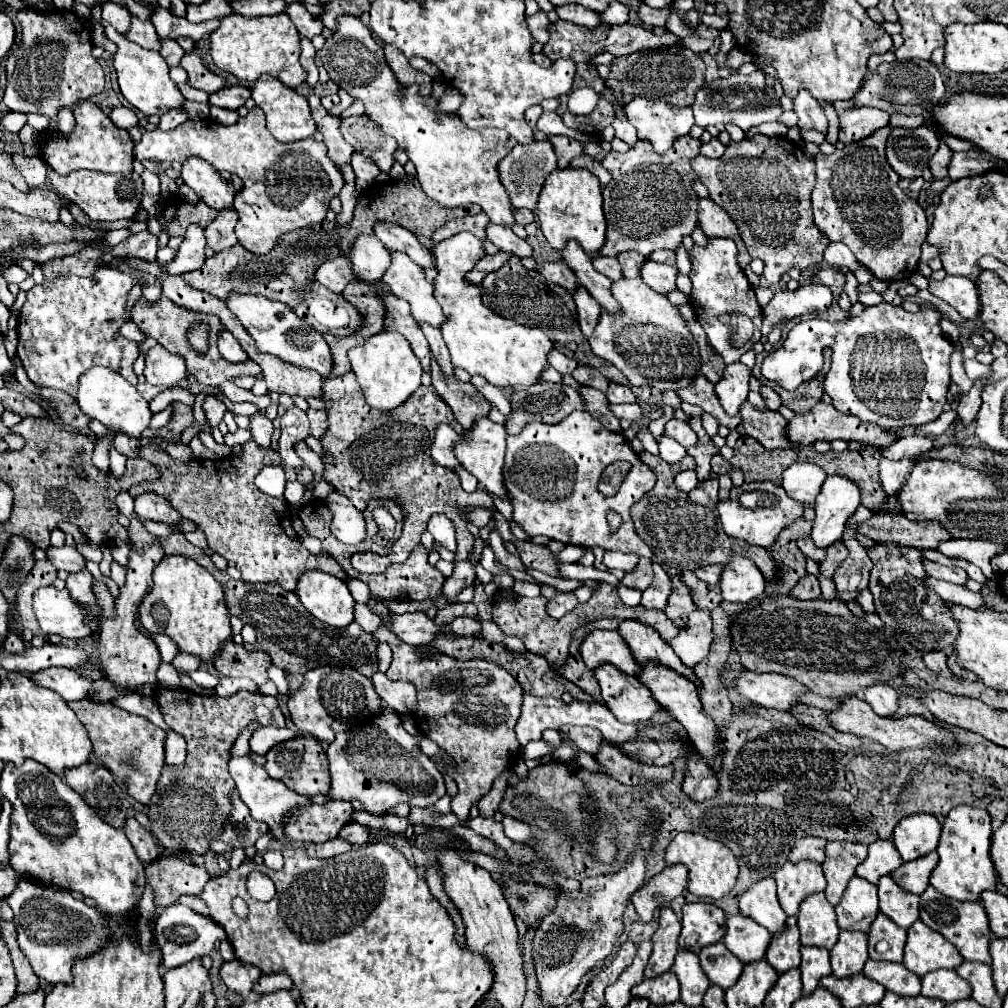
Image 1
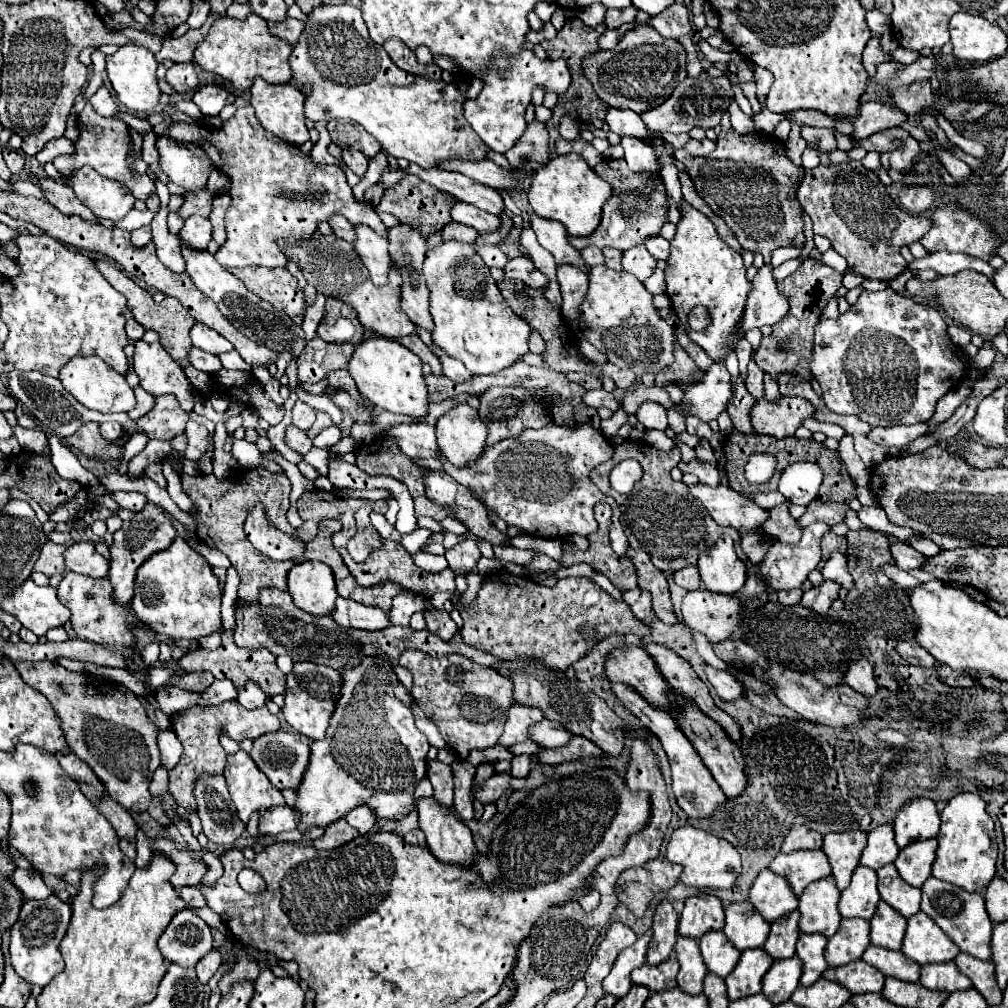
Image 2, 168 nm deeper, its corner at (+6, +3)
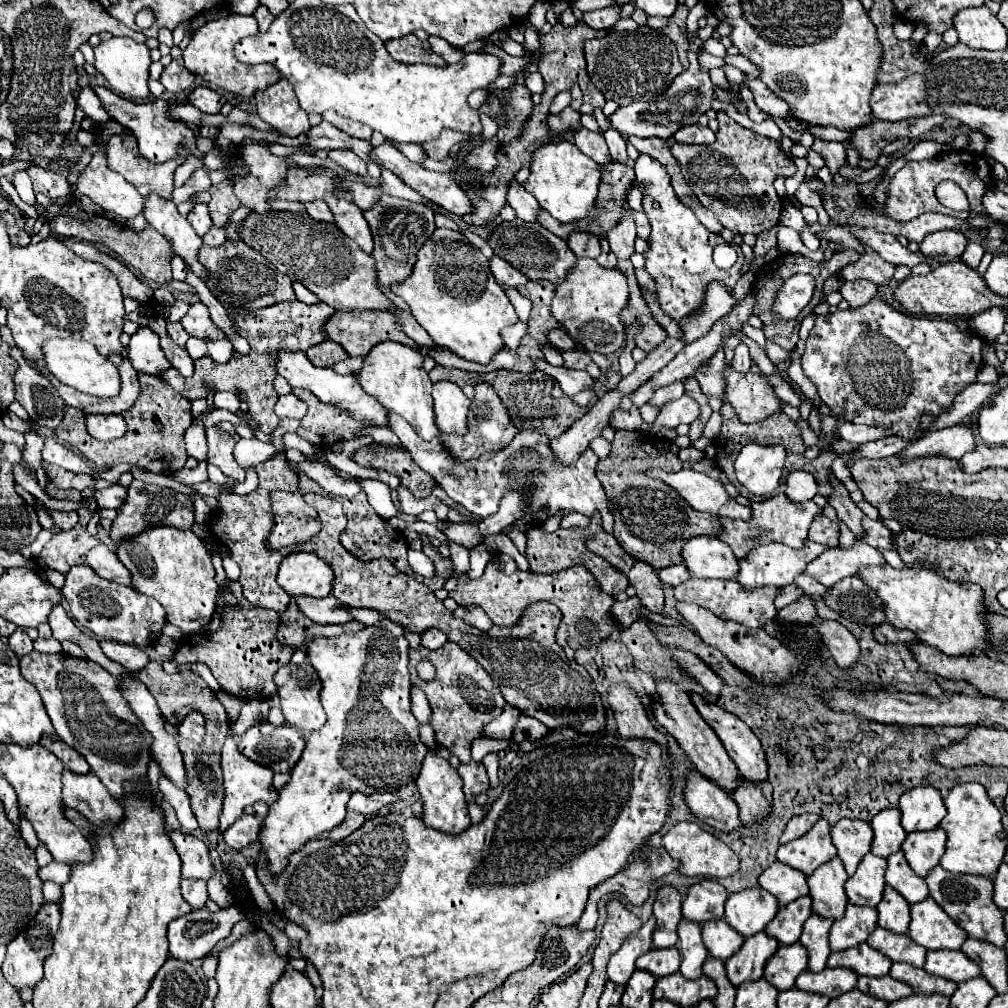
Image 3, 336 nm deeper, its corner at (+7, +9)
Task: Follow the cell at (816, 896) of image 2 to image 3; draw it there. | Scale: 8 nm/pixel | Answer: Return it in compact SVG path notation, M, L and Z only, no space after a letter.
M834 857L832 861L820 865L810 877L810 897L812 897L812 911L824 919L840 919L846 909L846 893L844 881L848 879L842 861Z

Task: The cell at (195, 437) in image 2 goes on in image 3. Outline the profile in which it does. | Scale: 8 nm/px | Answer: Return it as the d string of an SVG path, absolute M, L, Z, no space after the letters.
M214 427L206 429L206 441L208 441L208 455L206 461L220 467L220 471L236 481L244 481L246 471L236 463L234 459L234 445L236 441L232 439L230 433L220 433Z

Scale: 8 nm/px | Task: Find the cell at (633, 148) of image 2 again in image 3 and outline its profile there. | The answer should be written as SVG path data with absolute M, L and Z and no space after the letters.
M640 153L640 157L636 159L634 171L636 171L636 181L650 185L646 189L644 201L642 201L644 211L652 225L652 235L648 241L650 251L644 255L646 271L656 281L658 303L664 309L664 313L668 313L674 321L680 321L680 319L692 315L700 307L700 301L704 301L704 289L712 281L724 281L724 287L728 289L728 293L732 293L734 285L738 283L738 279L742 275L744 255L739 245L731 243L738 253L738 261L730 269L718 269L712 261L712 251L718 243L726 243L726 239L722 235L714 235L704 225L700 225L698 217L692 213L692 209L688 209L684 203L680 203L680 199L676 197L676 193L672 189L672 179L668 177L668 171L664 171L664 167L656 159L652 159L644 153Z

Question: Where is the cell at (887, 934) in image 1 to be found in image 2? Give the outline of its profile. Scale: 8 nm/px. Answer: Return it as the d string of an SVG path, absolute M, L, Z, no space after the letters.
M879 901L879 907L871 919L871 943L899 951L905 929L907 929L907 919L885 901Z

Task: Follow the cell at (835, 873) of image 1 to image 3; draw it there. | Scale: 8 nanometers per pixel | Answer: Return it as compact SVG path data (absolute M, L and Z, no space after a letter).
M844 819L832 827L830 835L832 835L834 847L838 849L838 857L842 859L846 873L852 877L862 857L870 851L870 843L872 843L870 823Z

